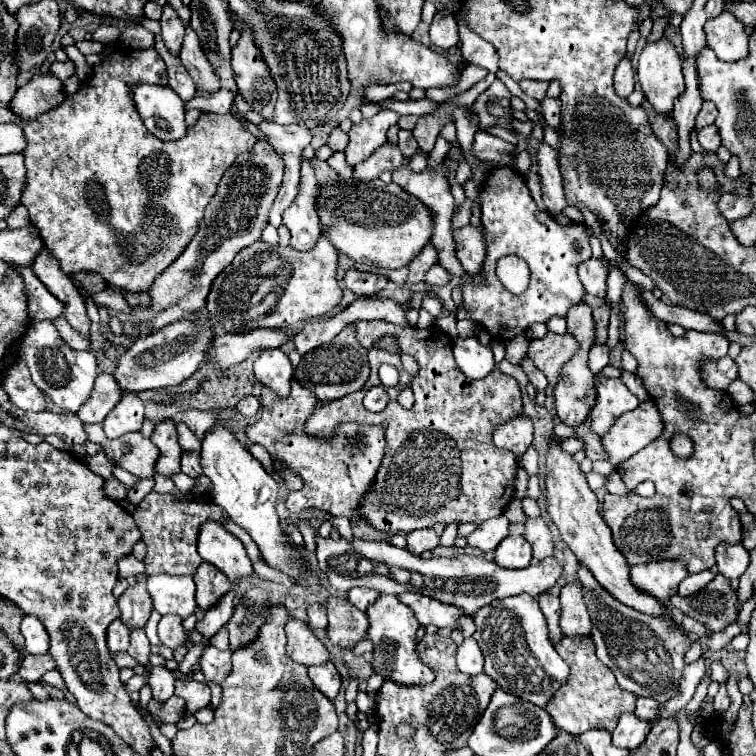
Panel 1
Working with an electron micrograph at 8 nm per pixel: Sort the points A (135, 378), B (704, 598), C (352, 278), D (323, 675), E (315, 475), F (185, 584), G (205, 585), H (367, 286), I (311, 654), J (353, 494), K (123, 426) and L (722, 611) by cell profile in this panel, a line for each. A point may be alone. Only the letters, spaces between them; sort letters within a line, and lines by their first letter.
A
B L
C H
D
E J
F
G
I
K

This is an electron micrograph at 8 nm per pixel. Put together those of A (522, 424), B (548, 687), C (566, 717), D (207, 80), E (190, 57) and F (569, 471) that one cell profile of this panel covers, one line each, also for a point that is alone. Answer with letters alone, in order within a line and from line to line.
A
B
C
D E
F

